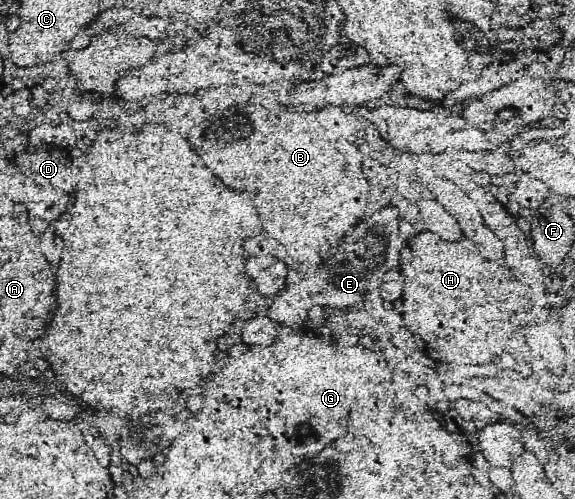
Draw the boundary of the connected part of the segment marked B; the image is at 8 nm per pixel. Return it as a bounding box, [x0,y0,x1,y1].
[186,103,368,273]

